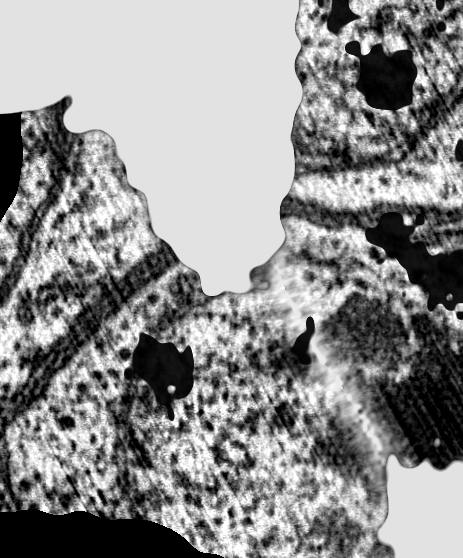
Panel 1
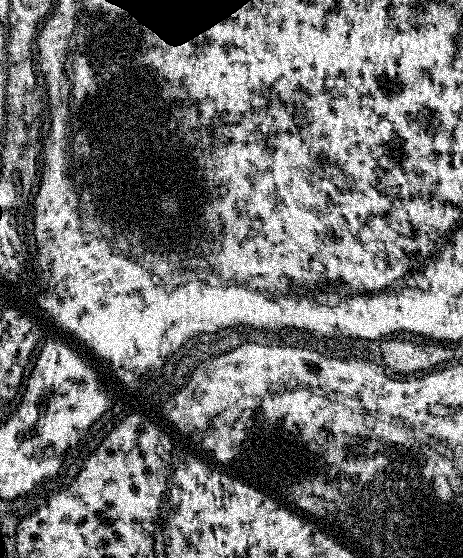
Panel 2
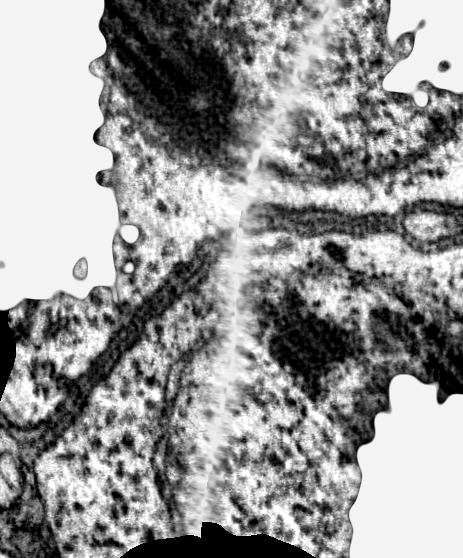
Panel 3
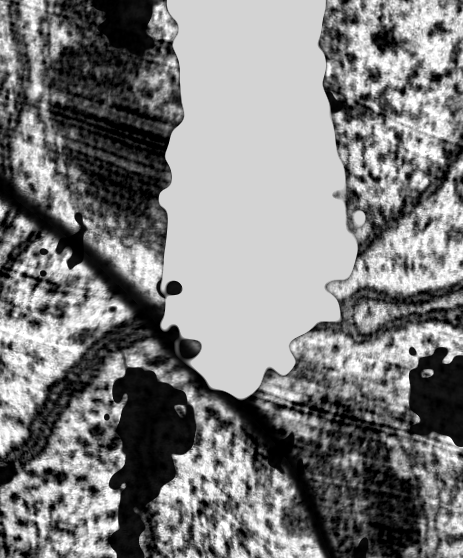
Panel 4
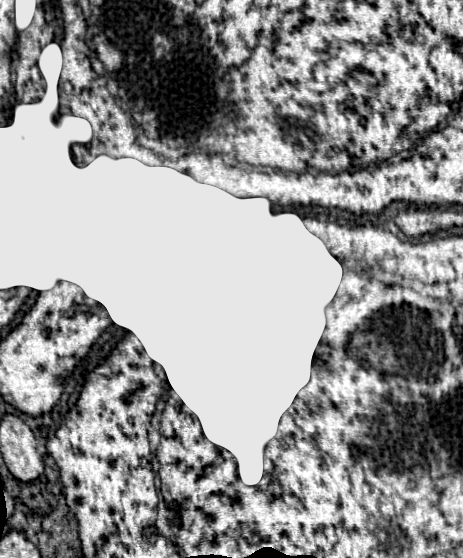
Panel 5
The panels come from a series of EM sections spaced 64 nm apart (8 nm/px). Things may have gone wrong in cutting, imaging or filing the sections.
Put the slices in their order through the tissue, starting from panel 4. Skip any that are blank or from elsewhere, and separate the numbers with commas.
4, 2, 3, 1, 5

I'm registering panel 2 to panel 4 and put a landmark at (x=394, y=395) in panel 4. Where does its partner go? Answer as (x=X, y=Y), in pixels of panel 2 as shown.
(x=435, y=433)

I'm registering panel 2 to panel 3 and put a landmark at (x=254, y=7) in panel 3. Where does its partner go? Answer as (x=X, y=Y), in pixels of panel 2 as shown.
(x=228, y=107)

